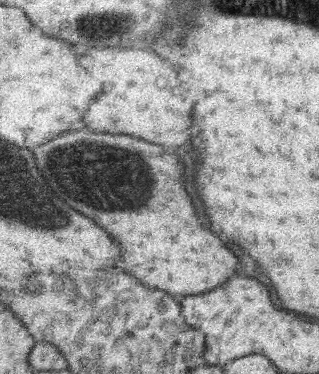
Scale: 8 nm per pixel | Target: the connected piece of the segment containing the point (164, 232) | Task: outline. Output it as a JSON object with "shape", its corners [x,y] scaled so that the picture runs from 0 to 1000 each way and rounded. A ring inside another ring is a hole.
{"shape":[[[282,345],[194,356],[163,382],[150,377],[113,393],[107,414],[119,425],[119,452],[138,463],[157,500],[182,511],[188,532],[251,570],[276,570],[270,580],[295,586],[320,612],[345,618],[351,639],[382,650],[382,682],[370,693],[382,703],[364,709],[408,725],[439,757],[533,783],[621,789],[734,735],[746,687],[715,671],[683,628],[639,607],[627,570],[608,564],[596,543],[583,489],[596,436],[552,436],[555,417],[520,414],[505,393],[458,382],[451,372],[414,377],[408,361],[288,356]],[[364,457],[382,457],[382,473],[364,473]]]}

